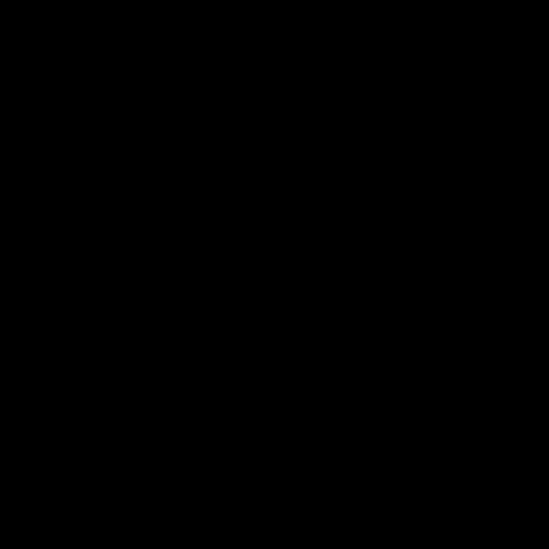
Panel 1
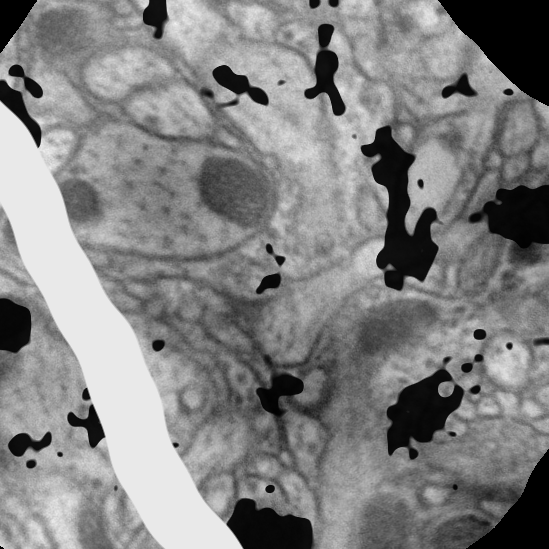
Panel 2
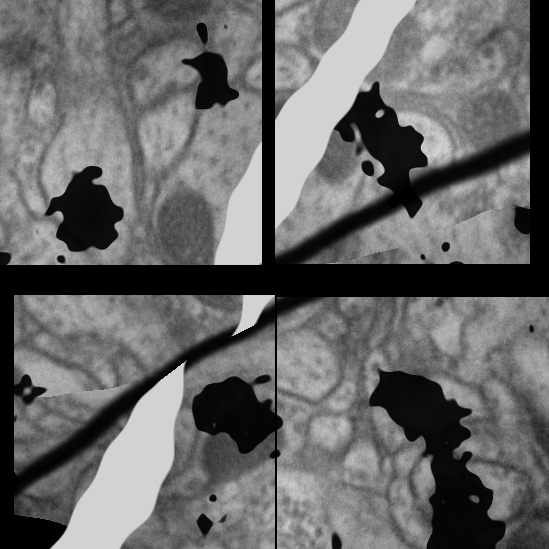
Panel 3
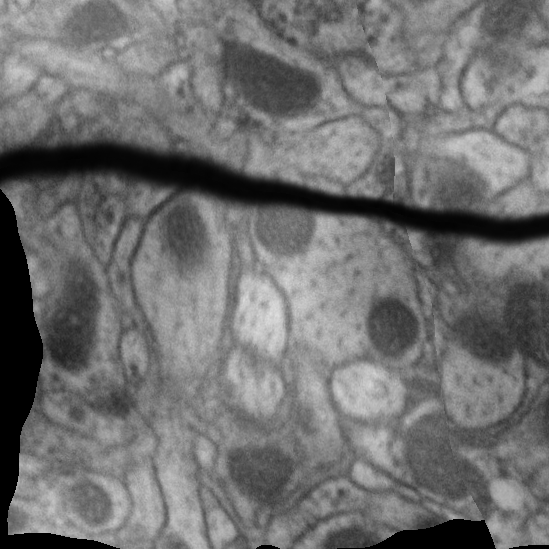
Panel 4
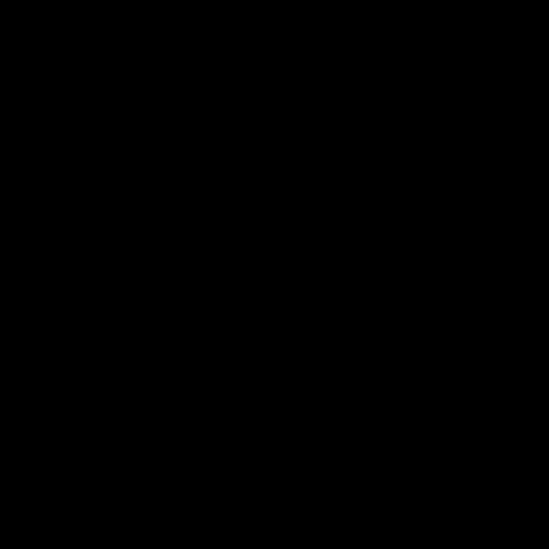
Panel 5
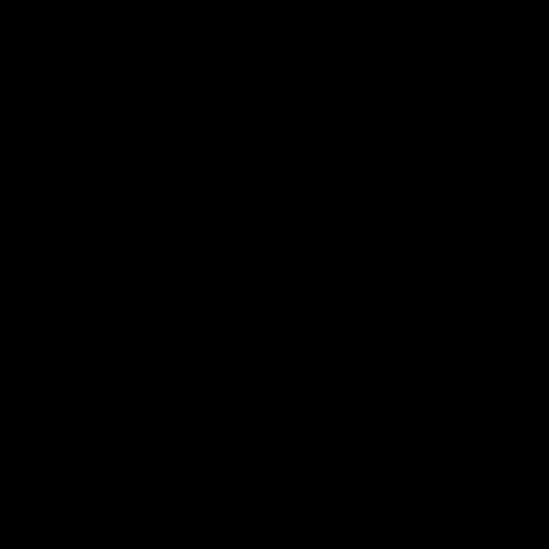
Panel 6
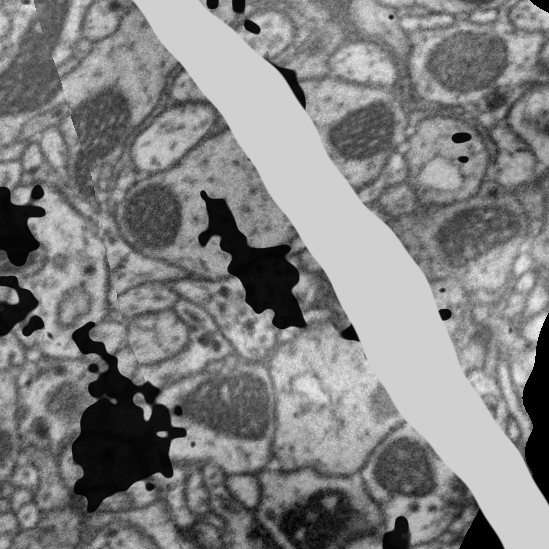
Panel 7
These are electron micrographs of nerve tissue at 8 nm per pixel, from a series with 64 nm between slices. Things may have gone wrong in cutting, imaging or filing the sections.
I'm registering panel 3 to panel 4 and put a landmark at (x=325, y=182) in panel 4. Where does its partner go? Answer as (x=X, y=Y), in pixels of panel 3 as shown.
(x=282, y=330)

